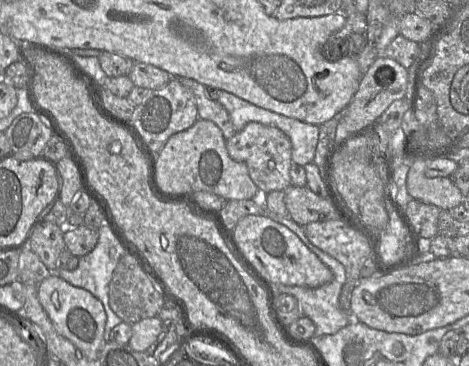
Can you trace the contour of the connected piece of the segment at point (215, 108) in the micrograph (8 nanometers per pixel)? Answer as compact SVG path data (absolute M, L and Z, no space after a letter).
M173 78L173 79L178 79L180 83L184 87L186 87L194 96L199 119L203 119L215 123L222 131L222 134L226 141L235 135L236 131L231 122L229 113L219 102L211 99L211 97L208 95L207 87L205 85L191 78Z

